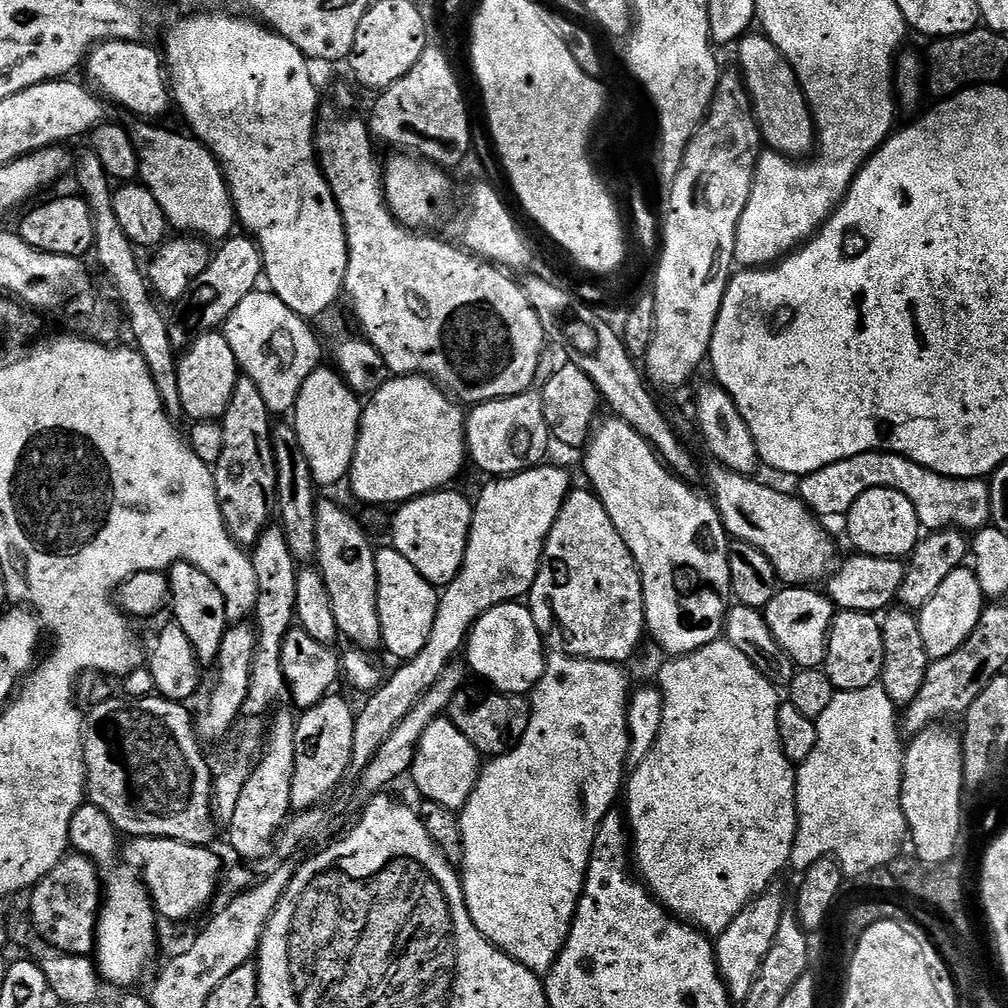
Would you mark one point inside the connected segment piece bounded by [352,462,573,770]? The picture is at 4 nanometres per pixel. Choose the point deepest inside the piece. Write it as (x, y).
(514, 514)

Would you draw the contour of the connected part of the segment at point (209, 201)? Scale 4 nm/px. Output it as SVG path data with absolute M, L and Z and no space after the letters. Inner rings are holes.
M136 122L136 125L131 125L130 128L140 163L139 179L144 187L150 190L150 194L154 194L154 198L158 198L158 206L162 206L169 225L177 233L191 234L209 242L227 240L229 236L233 235L238 221L236 219L236 207L232 204L232 195L227 182L224 181L224 169L212 155L212 151L199 140L188 134L183 136L180 132L159 128L156 124L159 123Z

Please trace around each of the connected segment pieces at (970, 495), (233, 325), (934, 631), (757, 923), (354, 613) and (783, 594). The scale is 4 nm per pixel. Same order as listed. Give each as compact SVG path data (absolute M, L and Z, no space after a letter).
M863 452L854 458L839 460L830 466L822 466L822 470L801 476L798 484L799 499L820 518L843 517L850 506L854 506L854 502L866 494L866 490L875 488L889 488L898 490L898 494L906 494L906 498L914 502L914 510L924 530L955 526L965 533L975 534L981 528L989 527L992 518L992 490L987 479L963 480L943 476L910 458L899 456L897 452Z
M271 290L262 292L259 293L260 308L253 302L238 306L238 310L234 310L223 324L222 334L234 351L239 371L260 384L269 412L291 413L306 378L321 367L320 344L309 321L290 310L290 306L286 306L286 302Z
M971 567L959 568L954 570L954 574L948 575L942 586L938 586L934 598L930 598L930 602L926 602L926 606L918 612L922 643L926 645L929 661L950 658L950 654L954 654L954 650L958 650L962 642L974 634L985 607L984 591Z
M775 890L766 891L751 900L742 910L742 914L738 914L734 922L730 922L730 926L715 941L716 965L733 1001L742 1002L750 994L750 990L754 990L758 970L762 970L762 962L766 954L770 954L770 946L774 946L778 922L782 922L785 914L783 894Z
M321 499L316 506L318 518L318 550L315 563L318 565L326 590L330 594L330 606L334 606L334 622L338 622L338 630L343 639L353 640L353 645L364 650L379 649L382 641L382 626L378 622L378 566L376 565L377 549L372 548L364 528L343 508L332 500Z
M812 586L781 587L762 609L770 632L774 638L778 638L778 644L786 650L797 669L820 668L824 663L824 655L828 653L828 635L838 609L823 591L816 590Z

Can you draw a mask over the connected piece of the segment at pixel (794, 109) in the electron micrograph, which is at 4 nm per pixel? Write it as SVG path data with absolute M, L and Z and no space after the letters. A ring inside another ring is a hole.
M749 34L738 41L734 51L740 59L738 71L748 90L748 97L752 99L752 109L756 123L760 125L763 143L771 151L780 152L783 156L807 157L816 147L816 124L812 120L812 110L808 107L808 99L804 96L796 71L782 50L778 50L778 46L774 46L774 42L770 42L766 35Z

